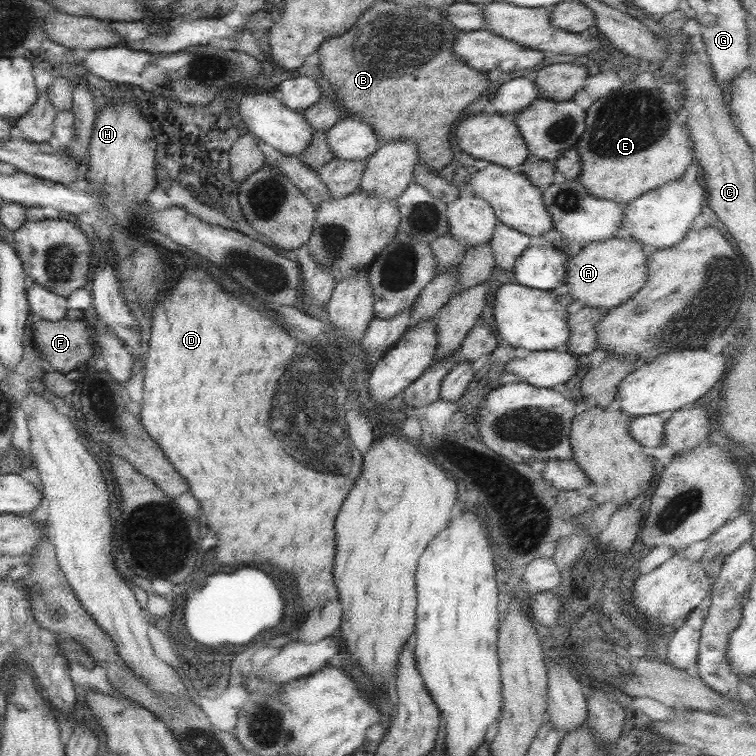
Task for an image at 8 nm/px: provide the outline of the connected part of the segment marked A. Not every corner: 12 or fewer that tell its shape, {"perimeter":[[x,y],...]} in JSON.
{"perimeter":[[623,235],[565,264],[566,300],[604,310],[645,284],[647,257]]}

